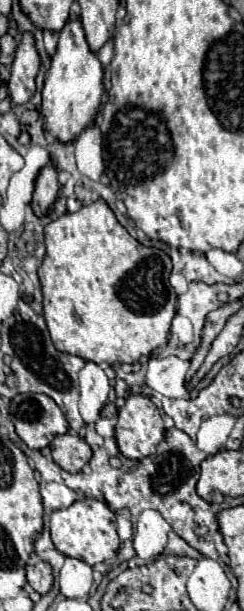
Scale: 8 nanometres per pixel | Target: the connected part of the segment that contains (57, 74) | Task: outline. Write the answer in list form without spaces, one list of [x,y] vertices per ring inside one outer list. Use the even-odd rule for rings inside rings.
[[[80,16],[68,18],[64,28],[58,32],[58,48],[52,56],[52,66],[46,72],[46,82],[42,88],[42,112],[46,120],[46,130],[52,132],[54,138],[58,138],[60,142],[70,142],[94,122],[104,94],[102,78],[102,64],[86,42]]]

